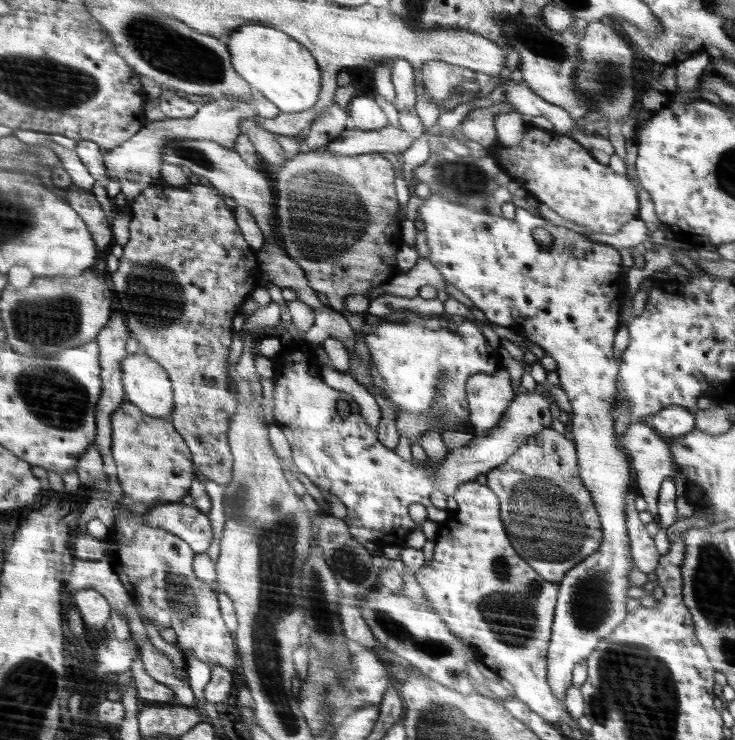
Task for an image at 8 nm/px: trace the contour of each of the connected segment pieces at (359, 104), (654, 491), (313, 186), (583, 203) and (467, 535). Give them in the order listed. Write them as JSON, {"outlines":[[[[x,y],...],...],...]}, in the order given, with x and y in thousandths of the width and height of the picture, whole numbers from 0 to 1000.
{"outlines":[[[[506,127],[484,130],[473,145],[473,154],[482,162],[482,173],[490,176],[514,176],[528,169],[525,154],[506,135]]],[[[873,568],[859,572],[852,585],[846,591],[841,589],[841,605],[852,611],[852,620],[857,620],[857,631],[863,632],[867,665],[878,674],[882,682],[879,692],[888,696],[888,705],[895,707],[895,711],[894,685],[898,655],[905,646],[917,645],[924,638],[917,615],[912,609],[913,595],[914,592],[895,588],[887,576],[882,576],[882,572]]],[[[412,201],[392,215],[373,238],[380,324],[388,342],[416,369],[422,389],[439,401],[453,422],[465,426],[471,404],[499,400],[550,368],[539,357],[540,341],[554,331],[552,308],[547,308],[547,270],[541,270],[541,227],[536,227],[531,211],[516,205],[471,211]]],[[[721,170],[702,197],[672,195],[669,209],[682,231],[702,245],[717,262],[762,292],[808,314],[838,316],[849,303],[869,295],[868,259],[852,235],[838,235],[803,211],[797,200],[754,173]]],[[[648,649],[627,654],[618,668],[623,686],[612,693],[608,704],[596,707],[592,743],[588,758],[565,773],[569,791],[588,822],[600,832],[620,859],[648,881],[650,892],[697,924],[699,936],[718,957],[729,961],[743,976],[777,974],[771,957],[765,953],[746,924],[744,882],[750,865],[750,849],[759,805],[759,789],[741,784],[698,741],[694,714],[683,701],[683,670]]]]}

